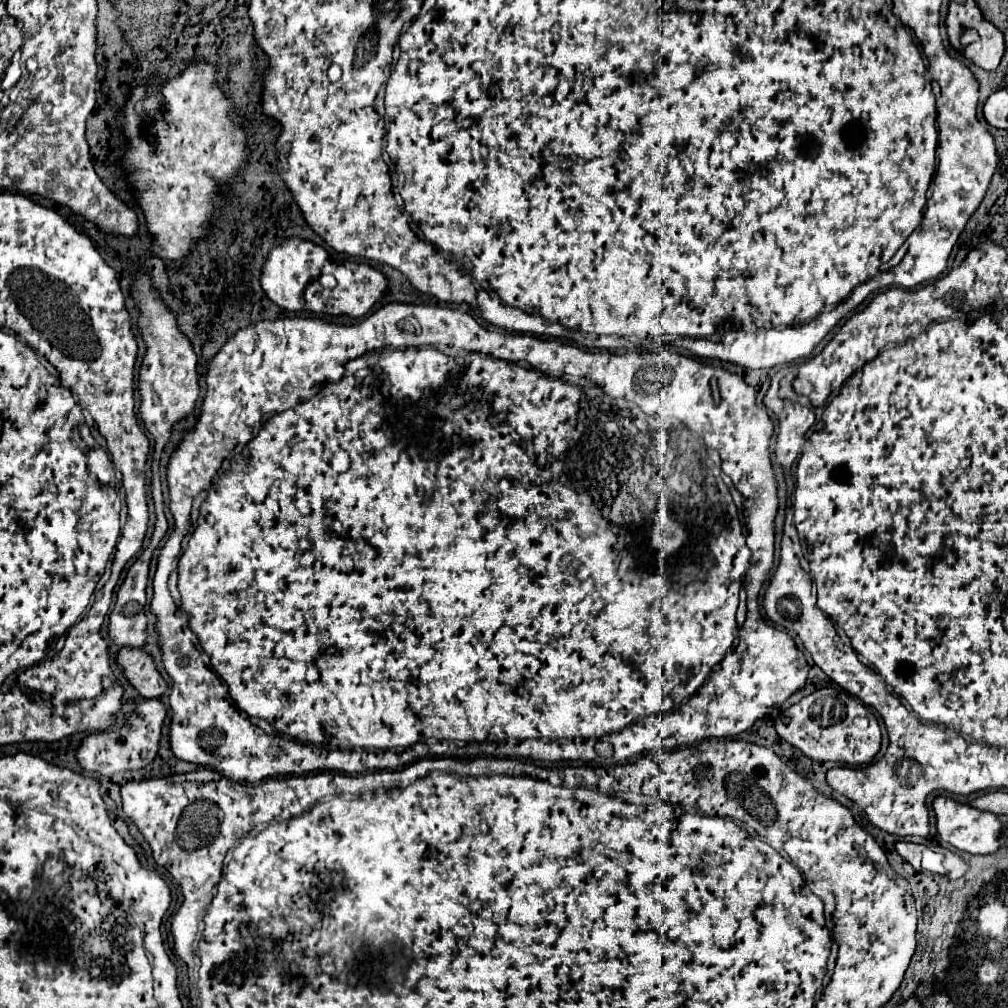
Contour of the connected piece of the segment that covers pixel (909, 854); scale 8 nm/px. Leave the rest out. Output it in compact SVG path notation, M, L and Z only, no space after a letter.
M897 842L895 850L913 864L915 870L921 870L921 852L925 850L923 844L915 844L915 842Z

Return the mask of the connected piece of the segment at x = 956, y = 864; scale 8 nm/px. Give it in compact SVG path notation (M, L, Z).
M945 852L945 868L949 870L949 878L959 878L967 872L965 860L953 852Z

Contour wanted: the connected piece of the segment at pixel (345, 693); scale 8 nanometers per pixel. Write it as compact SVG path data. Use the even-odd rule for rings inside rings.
M391 302L391 304L385 304L385 306L381 306L381 308L379 308L379 310L375 310L375 312L373 312L373 314L371 314L371 316L367 316L367 318L365 318L365 320L361 320L361 322L357 322L357 324L333 324L333 322L329 322L329 323L327 323L327 322L325 322L325 320L321 320L321 318L319 318L319 317L312 317L312 318L297 318L297 317L286 317L286 318L279 318L279 320L263 320L263 322L257 322L257 324L253 324L253 326L249 326L249 328L245 328L245 330L241 330L241 332L239 332L239 334L237 334L237 336L233 336L233 338L231 338L231 340L229 340L229 342L227 342L227 344L225 344L225 348L223 348L223 350L219 350L219 352L217 352L217 354L215 354L215 356L213 356L213 360L211 360L211 364L209 364L209 368L207 368L207 394L205 394L205 400L203 400L203 404L201 404L201 412L199 412L199 418L197 418L197 422L195 422L195 426L193 426L193 428L191 428L191 430L187 430L187 432L185 432L185 434L183 434L183 440L181 440L181 442L179 442L179 444L177 444L177 446L175 446L175 450L173 450L173 452L171 452L171 458L169 458L169 464L167 464L167 484L169 484L169 510L171 510L171 514L173 514L173 518L175 518L175 524L173 524L173 532L171 532L171 534L169 534L169 538L167 538L167 542L165 542L165 544L163 544L163 548L161 548L161 554L159 554L159 562L157 562L157 570L155 570L155 578L153 578L153 588L155 588L155 596L153 596L153 602L151 602L151 612L153 612L153 614L155 614L155 616L157 616L157 624L155 624L155 632L157 632L157 642L159 642L159 650L161 650L161 662L163 662L163 666L165 666L165 672L167 672L167 674L169 674L169 678L171 678L171 684L173 684L173 686L171 686L171 694L169 694L169 706L171 706L171 710L173 710L173 716L171 716L171 730L169 730L169 744L171 744L171 752L173 752L173 754L175 754L175 758L179 758L179 760L185 760L185 762L191 762L191 764L199 764L199 766L211 766L211 768L217 768L217 772L219 772L219 774L223 774L223 776L225 776L225 778L229 778L229 780L235 780L235 782L259 782L259 780L261 780L261 778L269 778L269 776L277 776L277 774L307 774L307 772L315 772L315 770L335 770L335 772L347 772L347 774L363 774L363 772L371 772L371 770L385 770L385 768L391 768L391 770L395 770L395 768L403 768L403 766L407 766L407 764L409 764L409 762L413 762L413 760L417 760L417 758L427 758L427 756L451 756L451 758L453 758L453 756L455 756L455 758L471 758L471 756L473 756L473 758L475 758L475 756L491 756L491 758L527 758L527 760L539 760L539 762L559 762L559 760L583 760L583 762L587 762L587 765L585 765L585 766L590 766L590 764L591 764L591 766L592 766L592 767L593 767L593 765L594 765L594 762L601 762L601 764L623 764L623 762L629 762L629 760L637 760L637 758L641 758L641 756L645 756L645 754L649 754L649 752L657 752L657 750L675 750L675 749L677 749L677 748L681 748L681 747L683 747L683 746L688 746L688 747L689 747L689 746L692 746L692 745L694 745L694 744L695 744L695 743L698 743L698 742L699 742L699 740L705 740L705 738L729 738L729 736L737 736L737 734L741 734L741 732L745 732L745 730L749 730L749 728L751 728L751 726L753 726L753 724L755 724L755 722L757 722L757 720L759 720L759 718L763 718L763 716L767 716L767 714L769 714L769 712L771 712L771 706L773 706L773 708L775 708L775 706L781 706L781 704L783 704L783 702L785 702L785 700L787 700L787 698L789 698L789 696L791 696L791 694L793 694L793 692L797 692L797 690L801 690L801 688L803 688L803 686L805 686L805 682L807 682L807 672L809 672L809 666L807 666L807 660L805 660L805 654L803 654L803 652L801 652L801 650L799 650L799 648L797 648L797 644L795 644L795 640L793 640L793 638L791 638L791 636L789 636L789 634L787 634L787 632L785 632L785 630L777 630L777 628L775 628L775 626L769 626L769 624L767 624L767 622L765 622L765 620L763 620L763 618L761 618L761 614L759 614L759 604L757 604L757 598L759 598L759 592L761 592L761 588L763 588L763 584L765 584L765 580L767 580L767 576L769 576L769 572L771 572L771 566L773 566L773 518L775 518L775 512L777 512L777 484L775 484L775 478L773 478L773 468L771 468L771 458L769 458L769 440L771 440L771 436L773 436L773 424L771 424L771 418L769 418L769 414L767 414L767 412L765 412L765 410L763 410L763 408L759 408L759 406L757 406L757 402L755 402L755 392L753 392L753 388L751 388L751 386L749 386L749 384L745 384L745 380L743 380L743 378L741 378L741 376L739 376L739 374L733 374L733 372L727 372L727 370L723 370L723 368L717 368L717 366L711 366L711 364L703 364L703 362L697 362L697 360L695 360L695 358L687 358L687 356L681 356L681 354L665 354L665 358L663 358L663 356L661 356L661 358L659 358L659 360L657 360L657 362L655 362L655 364L653 364L653 366L655 366L655 368L657 368L657 370L659 370L659 388L661 388L661 386L663 386L663 388L669 388L669 410L665 410L665 408L663 408L663 392L661 392L661 390L660 390L660 391L658 391L658 392L656 392L656 393L655 393L655 394L659 394L659 396L661 396L661 420L657 420L657 418L653 418L653 416L649 416L649 414L645 414L645 412L643 412L643 410L641 410L641 408L639 408L639 406L627 406L627 400L623 400L623 398L625 398L625 396L629 396L629 384L631 384L631 380L633 380L633 378L635 378L635 374L637 374L637 372L639 372L639 370L641 370L641 368L643 368L643 366L649 366L649 364L653 364L653 362L651 362L651 358L649 358L649 356L646 356L646 355L644 355L644 354L641 354L641 353L637 353L637 352L634 352L634 351L624 351L624 352L621 352L621 353L619 353L619 352L595 352L595 351L590 351L590 352L587 352L587 350L581 350L581 348L577 348L577 346L571 346L571 344L565 344L565 342L559 342L559 340L541 340L541 338L533 338L533 336L527 336L527 338L513 338L513 334L503 334L503 332L495 332L495 330L487 330L487 328L483 328L483 326L481 326L481 324L479 324L479 322L477 322L477 320L476 320L476 318L475 318L475 317L474 317L474 316L472 316L472 315L471 315L471 314L470 314L470 313L468 313L468 312L467 312L467 311L462 311L462 310L461 310L461 309L459 309L459 308L457 308L457 307L451 307L451 306L435 306L435 305L432 305L432 304L401 304L401 302ZM363 350L372 350L372 352L374 352L374 350L379 350L379 352L377 352L377 354L375 354L375 356L373 356L373 354L372 354L372 353L371 353L371 354L369 354L369 353L367 353L367 354L368 354L368 355L367 355L367 354L365 354L365 355L366 355L366 359L365 359L365 361L364 361L364 355L363 355ZM441 350L443 350L443 352L449 352L449 354L457 354L457 352L459 352L459 350L465 350L465 352L477 352L477 354L467 354L467 356L457 356L457 358L453 358L453 356L447 356L447 354L443 354L443 352L441 352ZM517 360L527 360L527 362L529 362L529 364L531 364L531 366L533 366L533 368L535 368L535 370L531 370L531 368L523 368L523 366L519 366L519 364L515 364L515 362L517 362ZM711 378L717 378L717 386L719 386L719 404L717 404L717 406L715 406L715 402L713 402L713 394L711 394L711 386L709 386L709 380L711 380ZM267 414L275 414L275 416L273 416L273 418L269 418L269 420L267 420L267 422L265 422L265 424L263 424L263 416L267 416ZM259 424L263 424L263 428L261 428L261 432L259 432L259 434L257 434L257 436L255 436L255 438L253 438L253 440L251 440L251 442L249 442L249 438L251 438L251 436L253 436L253 434L255 434L255 430L259 430ZM245 442L249 442L249 444L247 444L247 446L245 446L245 448L243 448L243 450L241 450L241 452L239 452L239 454L237 454L237 456L233 456L233 460L231 460L231 464L229 464L229 468L227 468L227 470L225 470L225 472L223 472L223 476L221 476L221 478L219 478L219 480L217 480L217 482L213 482L213 484L211 484L211 480L213 480L213 476L217 476L217 472L219 472L219 468L221 468L221 464L223 464L223 460L225 460L225 458L227 458L227 456L229 456L229 454L231 454L231 452L233 452L233 450L235 450L235 446L237 446L237 444L245 444ZM707 448L715 448L715 450L717 450L717 452L719 452L719 454L721 454L721 460L723 460L723 472L725 472L725 474L727 474L727 476L729 476L729 478L731 478L731 480L733 480L733 486L735 486L735 488L737 488L737 490L739 490L739 492L741 492L741 494L743 494L743 496L745 496L745 516L747 516L747 528L749 528L749 538L747 538L747 544L745 544L745 536L743 536L743 530L741 530L741 522L739 522L739 510L737 510L737 506L735 506L735 502L733 502L733 498L731 498L731 492L729 492L729 488L727 488L727 484L725 484L725 482L723 482L723 478L721 478L721 468L719 468L719 466L717 466L717 464L715 464L715 462L713 462L713 460L711 460L711 458L709 458L709 454L707 454ZM209 484L211 484L211 488L209 488L209 490L207 490L207 498L205 498L205 500L203 500L203 504L201 504L201 506L199 506L199 518L197 518L197 522L195 522L195 528L193 528L193 532L191 532L191 538L189 538L189 542L187 542L187 548L185 548L185 552L183 552L183 556L181 556L181 544L183 544L183 538L185 538L185 534L187 534L187 532L189 532L189 516L191 516L191 504L193 504L193 498L195 498L195 496L197 496L197 494L199 494L199 492L201 492L201 490L205 490L205 488L207 488L207 486L209 486ZM699 548L705 548L705 554L699 554ZM177 562L179 562L179 582L177 582L177 590L179 590L179 594L181 594L181 610L183 610L183 612L185 612L185 614L187 614L187 616L189 616L189 628L191 628L191 630L189 630L189 628L187 628L187 618L185 618L185 616L181 616L181 614L179 614L179 610L177 610L177 604L175 604L175 602L173 602L173 598L171 598L171 594L169 594L169 590L167 590L167 580L169 580L169 574L171 574L171 572L175 572L175 570L177 570ZM741 586L745 586L745 592L747 592L747 620L745 620L745 624L743 624L743 626L741 626L741 630L739 630L739 628L737 628L737 620L735 620L735 614L737 614L737 606L739 606L739 590L741 590ZM737 632L739 632L739 646L737 646L737 648L735 648L735 650L733 650L733 642L735 642L735 638L737 638ZM207 656L209 656L209 658L211 658L211 666L213 666L213 670L215 670L215 672L217 672L217 674L219 674L219 676L221 676L221 678L223 678L223 680L225 680L225 684L227 684L227 686L225 686L225 684L223 684L223 682L221 682L221 680L219 680L219 676L217 676L217 674L215 674L215 672L213 672L213 670L211 670L211 668L209 668L209 658L207 658ZM251 722L255 722L255 724L257 724L257 726L261 726L261 728L263 728L263 730L267 730L267 732L275 732L275 736L269 736L269 734L265 734L265 732L263 732L263 730L261 730L261 728L257 728L257 726L253 726L253 724L251 724ZM279 734L283 734L283 736L287 736L287 738L293 738L293 740L299 740L299 738L319 738L319 740L299 740L299 742L293 742L293 740L285 740L285 738L283 738L283 736L279 736ZM599 740L607 740L607 742L611 742L611 744L613 744L613 748L615 748L615 756L613 756L613 758L607 758L607 760L605 760L605 758L599 758L599 756L597 756L597 754L595 754L595 744L597 744L597 742L599 742Z

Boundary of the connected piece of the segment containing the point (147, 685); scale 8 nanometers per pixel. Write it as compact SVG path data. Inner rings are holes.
M121 648L117 654L117 664L125 680L143 698L159 698L167 690L167 682L155 670L151 656L141 648Z

